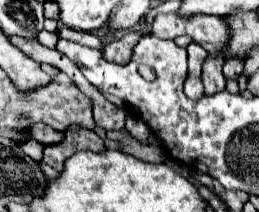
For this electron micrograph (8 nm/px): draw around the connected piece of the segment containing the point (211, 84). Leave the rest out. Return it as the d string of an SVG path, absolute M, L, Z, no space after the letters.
M210 54L204 64L202 64L202 82L204 82L204 90L206 94L216 94L220 90L226 90L226 80L222 76L222 64L224 60L216 58L214 54Z

